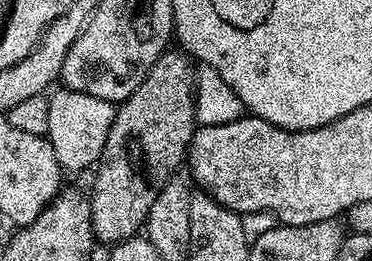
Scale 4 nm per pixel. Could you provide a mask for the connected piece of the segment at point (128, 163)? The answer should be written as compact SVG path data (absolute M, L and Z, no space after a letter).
M174 49L163 51L149 76L116 109L103 157L94 171L95 187L89 190L93 232L100 243L118 244L136 237L144 229L153 200L157 200L160 188L176 177L175 169L184 165L187 149L191 147L197 129L197 70L186 53Z

